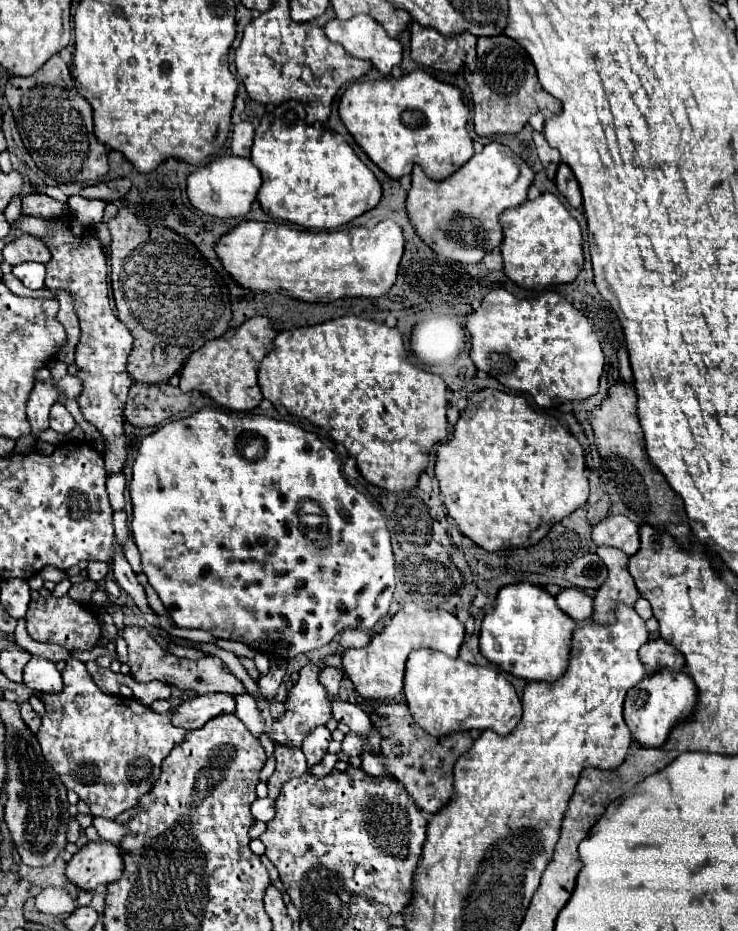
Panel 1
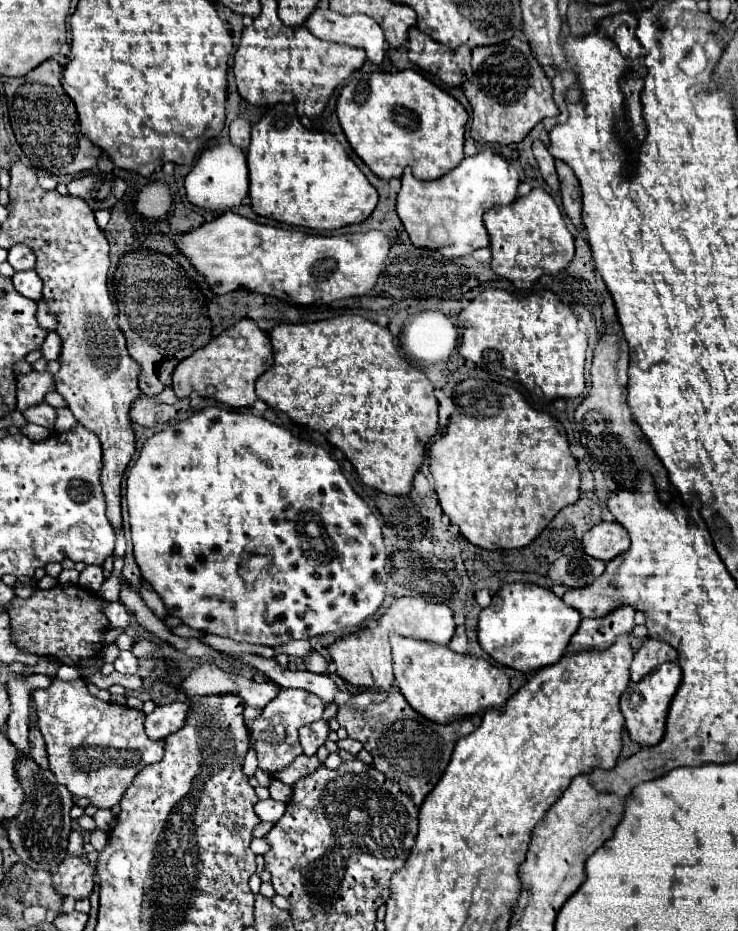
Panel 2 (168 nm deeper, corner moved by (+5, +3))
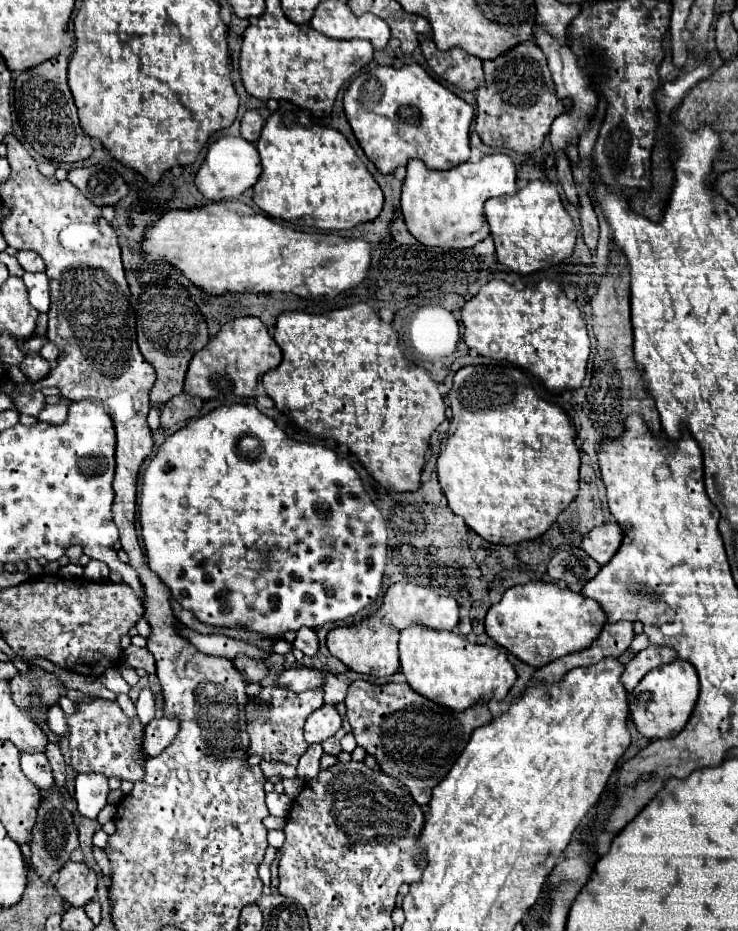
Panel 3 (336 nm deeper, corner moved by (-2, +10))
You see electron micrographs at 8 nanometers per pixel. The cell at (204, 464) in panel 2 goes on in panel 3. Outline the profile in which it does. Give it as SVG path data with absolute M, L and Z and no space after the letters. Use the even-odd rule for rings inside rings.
M228 405L210 411L200 419L192 419L186 427L170 435L156 457L150 461L144 473L142 497L140 497L140 527L142 539L146 545L146 557L150 569L168 585L172 597L188 611L196 613L196 617L208 625L220 627L236 627L244 625L250 631L264 635L284 635L286 631L298 631L300 627L318 627L330 621L340 621L350 615L356 615L360 609L370 605L380 589L382 575L386 567L386 523L376 505L366 497L362 481L358 473L350 467L350 463L338 457L332 449L322 445L308 445L290 439L270 417L262 415L252 405ZM314 503L326 503L330 509L328 519L318 517L312 511Z

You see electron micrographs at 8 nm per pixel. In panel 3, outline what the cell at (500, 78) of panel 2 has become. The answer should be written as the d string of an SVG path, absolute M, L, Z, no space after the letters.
M524 41L502 57L484 63L486 87L476 91L476 133L484 145L506 147L516 153L534 153L550 133L552 121L568 111L568 101L556 97L548 61L534 41Z

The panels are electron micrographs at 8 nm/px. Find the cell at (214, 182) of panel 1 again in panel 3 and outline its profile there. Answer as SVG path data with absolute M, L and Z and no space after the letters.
M220 137L214 141L206 153L206 159L196 175L196 187L198 191L210 199L210 201L222 201L222 199L234 199L242 195L246 189L254 187L254 183L260 177L260 157L256 147L250 141L244 141L242 137Z

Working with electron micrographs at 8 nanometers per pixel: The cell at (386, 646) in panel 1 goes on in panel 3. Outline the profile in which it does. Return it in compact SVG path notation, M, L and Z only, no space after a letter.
M394 583L388 587L382 605L374 615L364 619L358 625L348 627L334 627L328 633L328 649L330 653L340 659L346 667L350 667L356 673L366 673L374 677L390 677L398 671L398 635L400 629L422 623L430 629L446 629L452 631L458 625L458 603L454 597L438 595L436 591L428 587L420 587L414 583Z

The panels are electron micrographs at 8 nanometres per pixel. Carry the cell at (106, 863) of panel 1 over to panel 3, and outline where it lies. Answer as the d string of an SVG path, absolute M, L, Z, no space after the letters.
M68 861L56 879L58 895L72 907L84 907L88 901L96 897L96 873L84 865Z

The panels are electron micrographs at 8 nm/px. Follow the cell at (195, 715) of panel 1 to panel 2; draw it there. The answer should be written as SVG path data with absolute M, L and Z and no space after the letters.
M173 702L173 704L157 706L151 714L147 714L147 720L145 720L147 736L157 740L177 732L185 724L189 708L191 708L189 702Z

